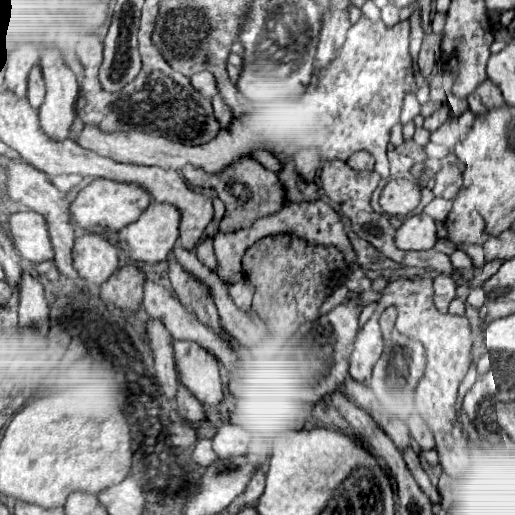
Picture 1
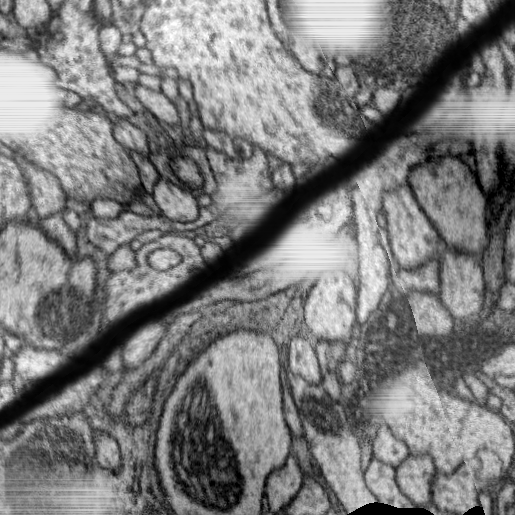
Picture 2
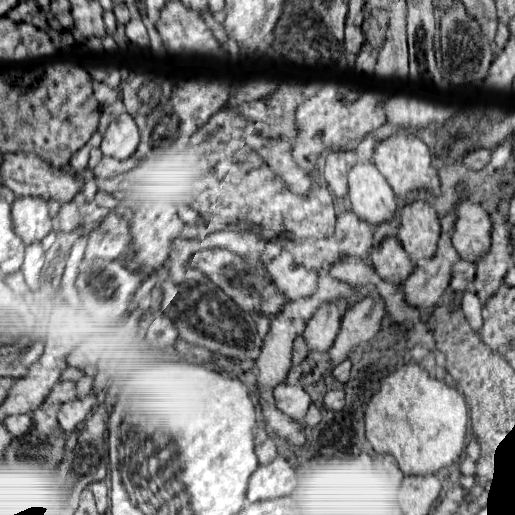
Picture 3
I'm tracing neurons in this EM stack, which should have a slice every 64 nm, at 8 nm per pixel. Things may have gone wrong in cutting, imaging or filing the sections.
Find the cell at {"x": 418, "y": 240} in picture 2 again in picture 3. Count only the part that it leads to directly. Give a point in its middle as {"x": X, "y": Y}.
{"x": 369, "y": 196}

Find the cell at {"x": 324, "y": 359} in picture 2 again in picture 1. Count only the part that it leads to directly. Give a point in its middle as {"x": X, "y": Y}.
{"x": 189, "y": 408}

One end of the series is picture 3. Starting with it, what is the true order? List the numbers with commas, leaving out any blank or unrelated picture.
3, 1, 2

